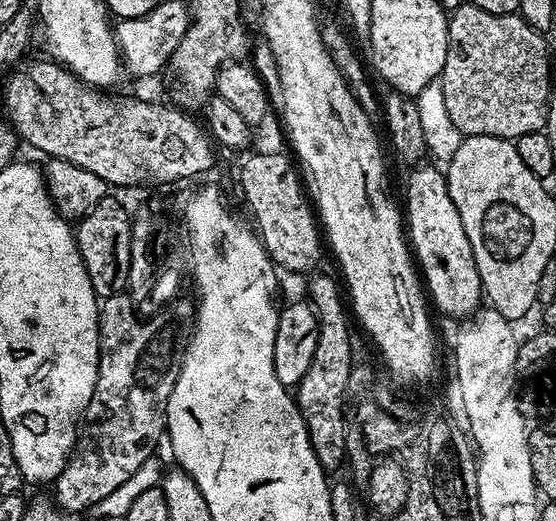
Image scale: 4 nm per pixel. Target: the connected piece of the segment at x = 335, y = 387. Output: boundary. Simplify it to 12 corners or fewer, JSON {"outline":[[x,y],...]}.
{"outline":[[314,277],[319,338],[297,404],[324,470],[347,457],[351,329],[340,282]]}

